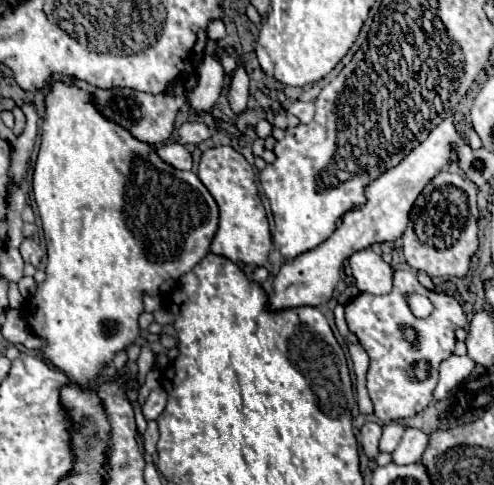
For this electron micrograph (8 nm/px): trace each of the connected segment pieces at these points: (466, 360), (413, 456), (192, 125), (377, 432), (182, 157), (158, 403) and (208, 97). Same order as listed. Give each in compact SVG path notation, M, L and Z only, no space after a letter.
M451 354L445 362L441 362L439 382L433 392L435 400L443 400L453 386L463 382L471 374L473 366L475 366L475 362L469 356L455 356L455 354Z
M407 428L399 446L391 452L391 458L393 458L393 464L397 466L405 466L405 464L413 464L421 458L421 454L425 452L427 448L427 434L423 434L421 430L417 428Z
M183 122L177 130L177 136L181 144L199 144L207 140L215 130L211 130L205 122Z
M365 422L361 428L361 446L369 458L377 458L379 454L379 438L381 438L381 426L375 422Z
M177 142L159 146L159 148L157 148L157 154L161 156L163 162L167 162L169 166L173 166L173 168L177 168L177 170L191 170L191 166L193 166L191 154L185 150L185 146L181 146L181 144L177 144Z
M163 388L151 390L151 394L147 396L147 400L145 400L143 406L141 406L141 408L143 408L143 416L145 416L147 420L157 420L159 414L163 412L165 404L167 404L167 394L165 394L165 390L163 390Z
M205 56L201 60L201 66L197 66L197 74L199 74L199 84L193 90L193 96L189 102L191 102L191 108L197 114L201 114L201 112L209 112L211 106L221 96L221 90L225 84L225 70L223 66L219 66L219 60Z

